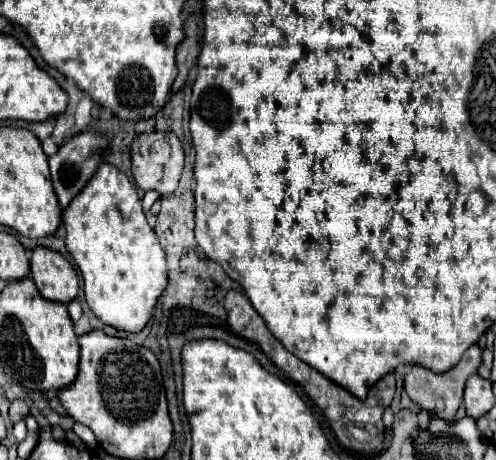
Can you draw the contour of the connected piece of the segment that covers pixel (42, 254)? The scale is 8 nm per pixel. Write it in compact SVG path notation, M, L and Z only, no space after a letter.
M36 246L30 258L30 274L40 294L50 302L68 304L78 294L78 274L72 264L46 246Z

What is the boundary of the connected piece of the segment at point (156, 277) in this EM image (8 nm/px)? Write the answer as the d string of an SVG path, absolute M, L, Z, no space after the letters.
M102 160L94 176L84 186L84 190L80 190L76 198L70 202L70 206L62 212L62 224L66 228L66 250L84 278L86 302L94 312L94 316L118 330L140 332L146 326L152 308L168 280L166 280L164 250L154 230L146 222L134 184L132 182L128 184L128 176L124 172Z

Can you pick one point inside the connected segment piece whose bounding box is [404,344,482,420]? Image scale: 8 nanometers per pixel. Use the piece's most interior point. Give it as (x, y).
(442, 393)

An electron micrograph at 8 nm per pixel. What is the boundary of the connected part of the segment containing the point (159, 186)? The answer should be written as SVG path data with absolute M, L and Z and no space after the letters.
M164 130L164 132L144 132L140 134L130 148L130 158L132 158L132 174L136 184L142 190L156 190L160 196L172 194L178 186L178 178L184 168L184 150L180 140L176 138L174 132Z

